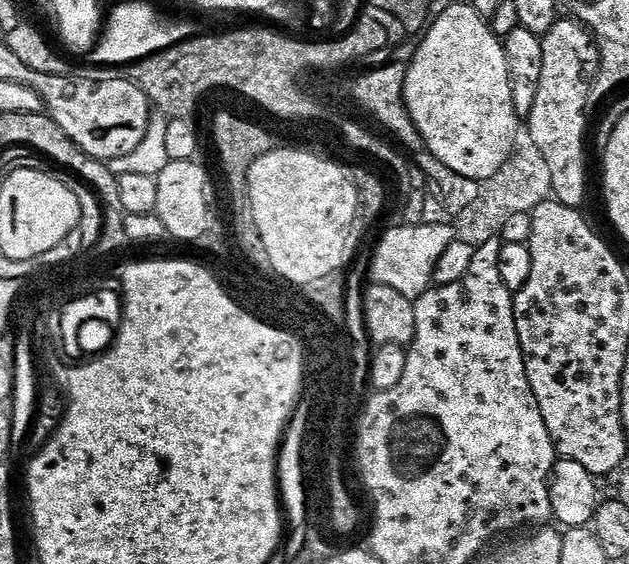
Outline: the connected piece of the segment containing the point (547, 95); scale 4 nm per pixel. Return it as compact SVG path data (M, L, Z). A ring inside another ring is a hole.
M571 19L557 20L542 37L542 79L538 79L538 95L534 95L534 107L526 119L527 136L550 166L552 197L571 209L580 209L588 197L584 136L590 133L588 96L594 93L594 82L602 69L599 47L587 25Z

